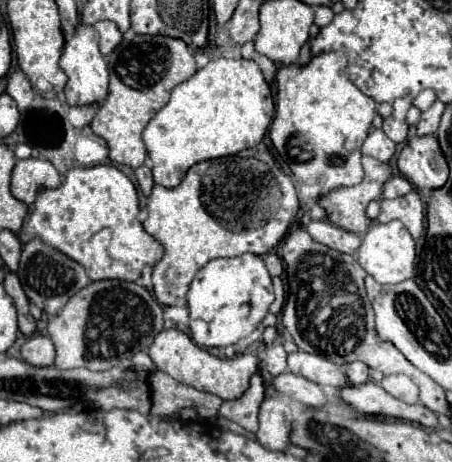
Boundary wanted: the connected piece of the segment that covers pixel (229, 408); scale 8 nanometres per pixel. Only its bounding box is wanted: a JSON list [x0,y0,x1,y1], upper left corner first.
[219,371,267,433]

